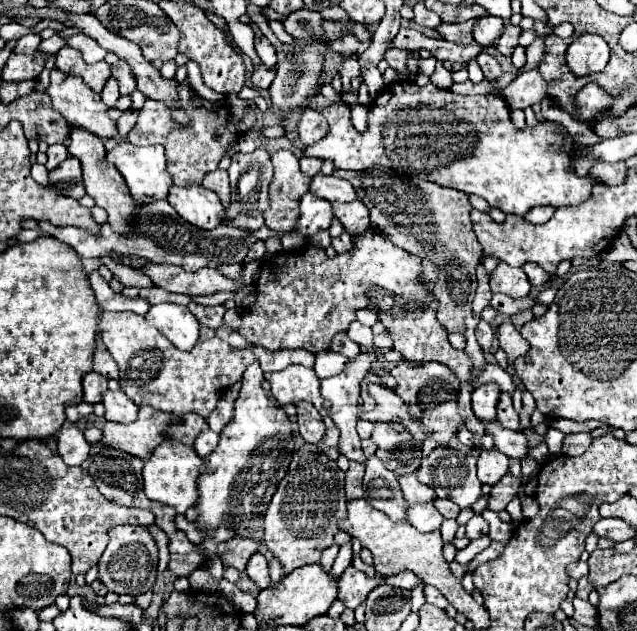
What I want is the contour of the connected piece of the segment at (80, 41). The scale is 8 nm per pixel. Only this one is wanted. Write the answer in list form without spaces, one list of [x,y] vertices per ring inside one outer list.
[[[83,33],[65,37],[65,43],[71,45],[71,47],[75,47],[77,51],[81,51],[81,53],[83,53],[83,59],[85,59],[87,63],[101,61],[101,59],[107,55],[107,51],[105,51],[103,47],[99,47],[91,37],[87,37],[87,35],[83,35]]]

